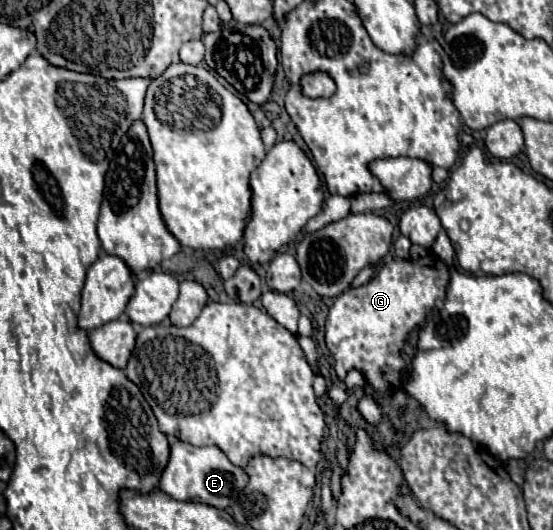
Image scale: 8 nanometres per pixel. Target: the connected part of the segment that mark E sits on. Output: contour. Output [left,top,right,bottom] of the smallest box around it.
[160,441,248,509]

